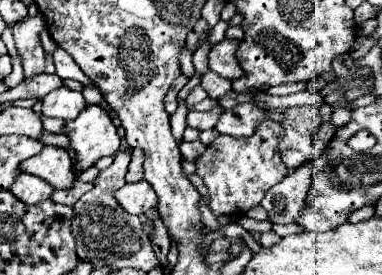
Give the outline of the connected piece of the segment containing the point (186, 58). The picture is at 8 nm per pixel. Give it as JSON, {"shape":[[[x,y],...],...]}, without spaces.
{"shape":[[[185,44],[183,50],[181,50],[181,54],[179,54],[179,62],[181,62],[181,70],[188,78],[190,78],[195,72],[192,56],[193,52],[191,52],[191,50],[187,48],[187,44]]]}

